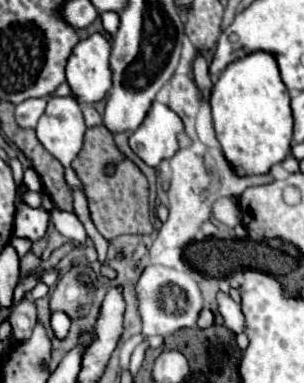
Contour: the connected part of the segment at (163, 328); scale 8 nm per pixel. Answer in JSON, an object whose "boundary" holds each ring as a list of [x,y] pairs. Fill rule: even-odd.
{"boundary":[[[146,266],[136,284],[136,298],[138,298],[138,314],[142,320],[142,332],[146,336],[154,334],[174,334],[182,328],[196,326],[198,314],[204,308],[202,294],[198,284],[192,276],[178,272],[166,266]]]}

